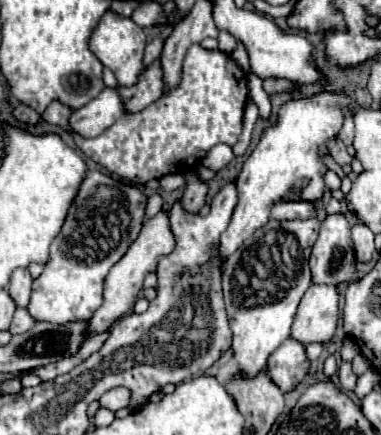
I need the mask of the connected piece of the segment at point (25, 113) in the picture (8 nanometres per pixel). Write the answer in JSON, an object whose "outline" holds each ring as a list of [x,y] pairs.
{"outline":[[[24,104],[16,106],[14,116],[16,116],[18,120],[22,120],[22,122],[28,122],[28,124],[36,124],[36,122],[40,120],[40,116],[38,116],[30,106],[24,106]]]}

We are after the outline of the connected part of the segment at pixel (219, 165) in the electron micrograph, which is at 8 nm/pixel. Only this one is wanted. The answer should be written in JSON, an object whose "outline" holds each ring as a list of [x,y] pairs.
{"outline":[[[218,144],[218,146],[214,146],[214,148],[204,156],[202,164],[208,166],[210,170],[214,170],[214,172],[220,172],[232,158],[234,158],[232,148],[230,148],[228,144]]]}

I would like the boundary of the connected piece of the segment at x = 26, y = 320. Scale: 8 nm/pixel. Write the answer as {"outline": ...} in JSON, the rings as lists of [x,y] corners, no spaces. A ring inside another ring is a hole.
{"outline":[[[16,308],[14,320],[12,320],[12,324],[10,324],[10,332],[12,332],[12,334],[24,334],[24,332],[28,332],[34,324],[36,324],[36,320],[30,316],[30,312],[28,312],[26,308]]]}

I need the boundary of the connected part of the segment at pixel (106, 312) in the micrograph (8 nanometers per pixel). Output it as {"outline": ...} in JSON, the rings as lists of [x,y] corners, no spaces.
{"outline":[[[160,210],[154,218],[144,220],[144,226],[140,230],[140,236],[132,242],[132,246],[128,248],[128,252],[122,256],[120,262],[116,262],[110,270],[110,274],[106,276],[104,282],[104,304],[94,312],[94,316],[90,318],[90,332],[88,334],[98,334],[108,330],[118,318],[122,318],[124,314],[128,314],[138,298],[138,292],[142,292],[142,282],[146,278],[146,274],[154,272],[158,266],[158,258],[170,254],[174,250],[174,234],[170,232],[170,212]]]}

